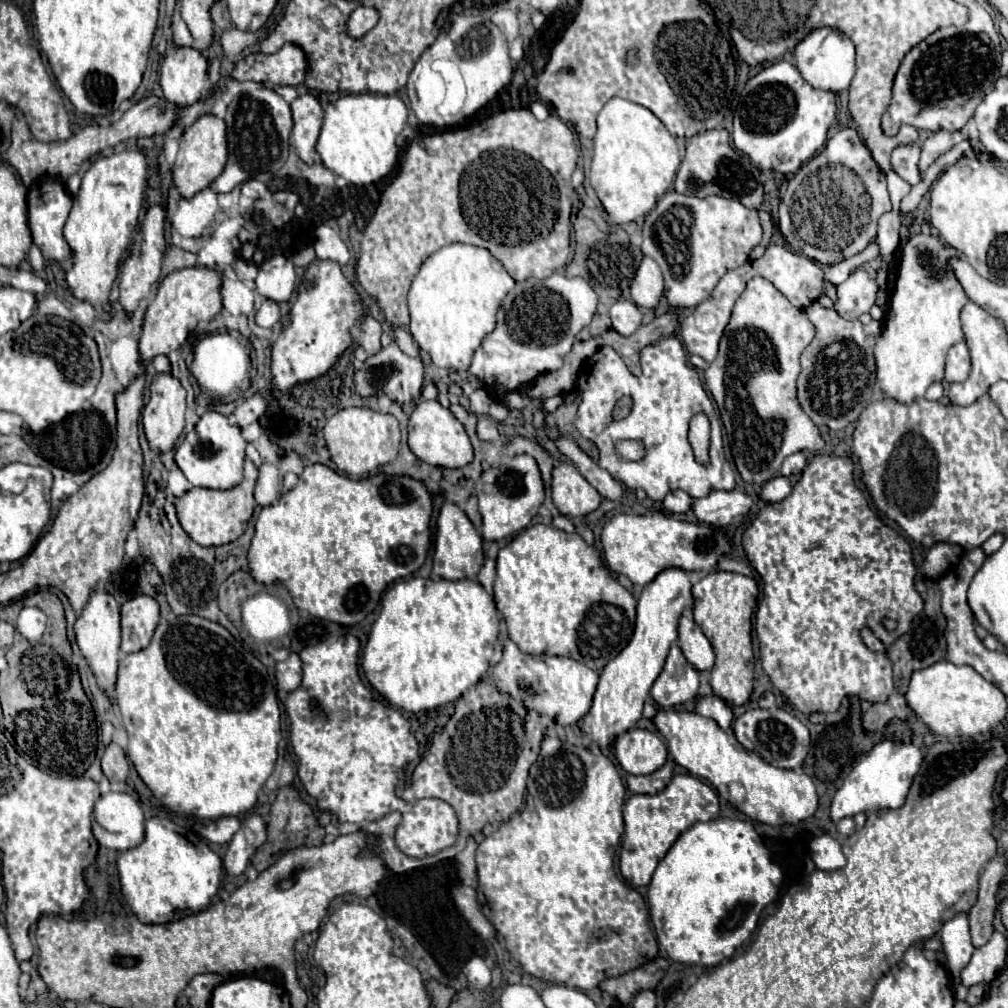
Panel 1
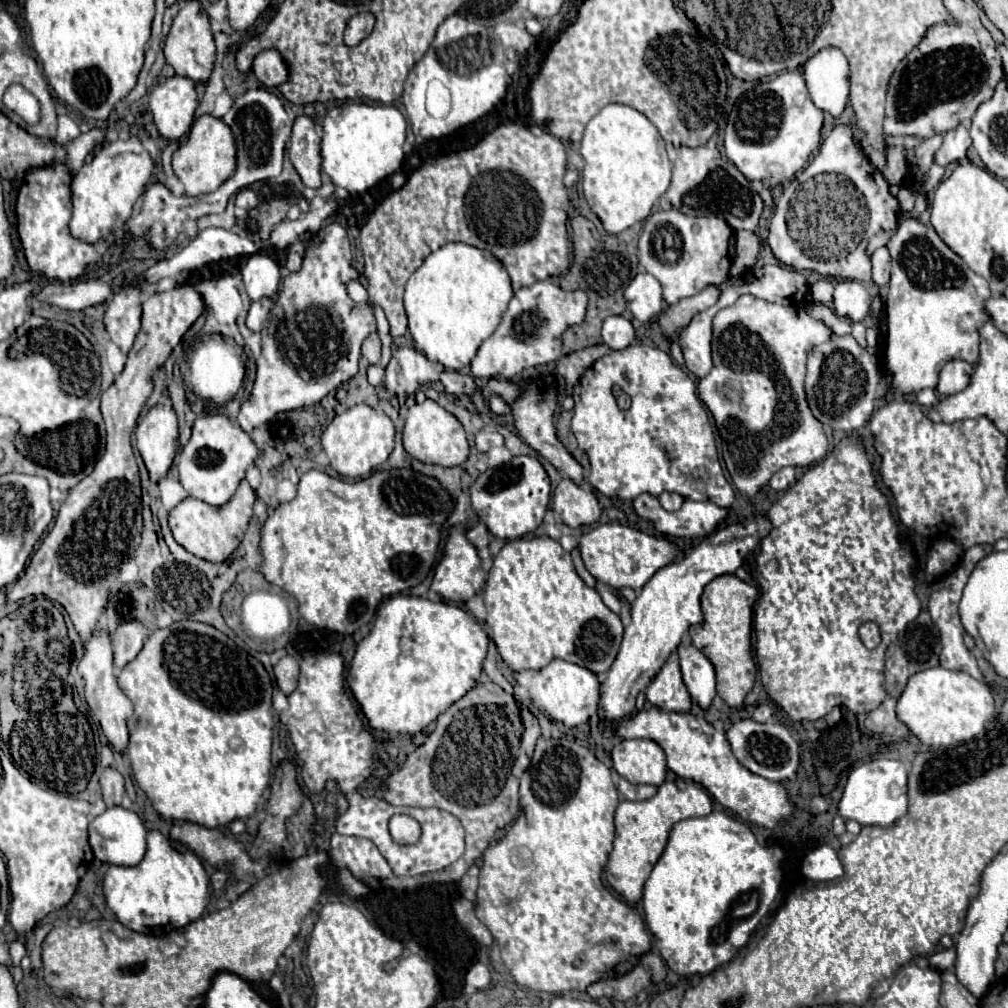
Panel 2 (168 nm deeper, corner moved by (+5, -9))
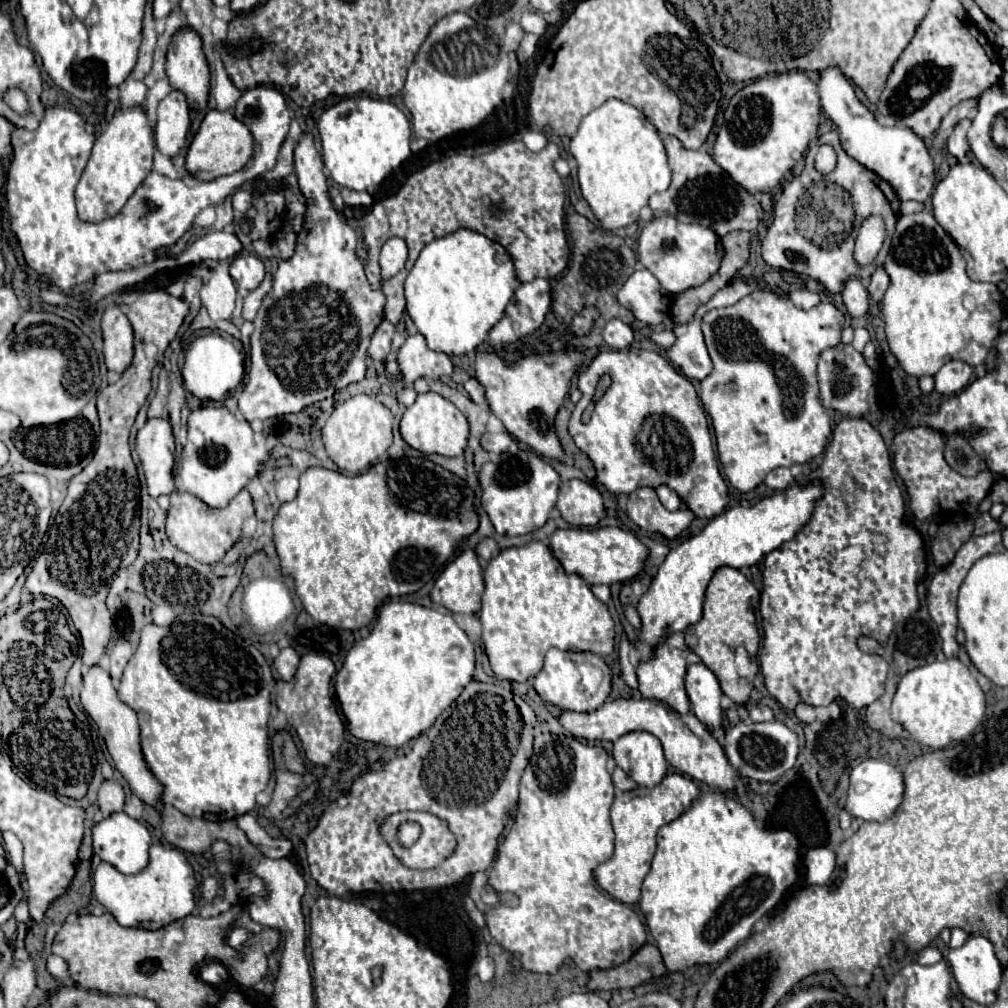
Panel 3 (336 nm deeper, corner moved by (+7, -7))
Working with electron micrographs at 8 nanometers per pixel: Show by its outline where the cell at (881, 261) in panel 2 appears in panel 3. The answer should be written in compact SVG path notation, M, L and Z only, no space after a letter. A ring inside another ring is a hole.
M877 267L877 271L875 271L873 277L871 277L871 283L869 283L869 287L867 287L871 299L877 301L877 303L881 303L885 291L887 291L887 285L889 285L889 275L885 273L883 267Z

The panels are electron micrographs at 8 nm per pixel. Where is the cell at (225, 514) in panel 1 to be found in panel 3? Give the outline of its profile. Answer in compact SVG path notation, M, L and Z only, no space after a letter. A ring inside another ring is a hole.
M243 489L227 507L209 509L191 493L171 493L171 507L167 513L167 537L171 545L185 551L199 563L217 563L229 551L229 547L241 537L241 527L247 517L253 515L253 503L247 489Z

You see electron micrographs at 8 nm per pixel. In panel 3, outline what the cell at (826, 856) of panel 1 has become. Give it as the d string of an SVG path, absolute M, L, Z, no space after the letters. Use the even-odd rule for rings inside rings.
M815 847L805 853L805 869L807 869L807 883L823 885L831 877L835 869L835 853L827 847Z

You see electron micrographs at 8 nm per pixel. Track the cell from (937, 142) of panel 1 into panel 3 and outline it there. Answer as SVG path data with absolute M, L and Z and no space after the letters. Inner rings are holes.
M961 119L955 127L955 131L951 133L949 141L947 141L947 149L951 155L955 155L957 159L963 159L969 153L969 143L967 143L967 131L971 127L969 119Z

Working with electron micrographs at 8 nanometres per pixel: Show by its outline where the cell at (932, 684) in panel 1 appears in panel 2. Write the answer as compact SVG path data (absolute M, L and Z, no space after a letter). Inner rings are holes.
M943 667L915 673L897 701L899 721L903 721L921 743L933 749L981 737L981 733L985 733L985 723L993 717L993 713L993 693L985 683L973 679L969 673L949 671Z

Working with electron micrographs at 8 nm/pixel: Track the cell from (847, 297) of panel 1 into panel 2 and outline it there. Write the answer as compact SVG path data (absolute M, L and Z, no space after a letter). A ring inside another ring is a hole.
M843 279L835 287L833 295L835 313L849 321L863 321L869 315L871 307L871 293L867 287L853 279Z

